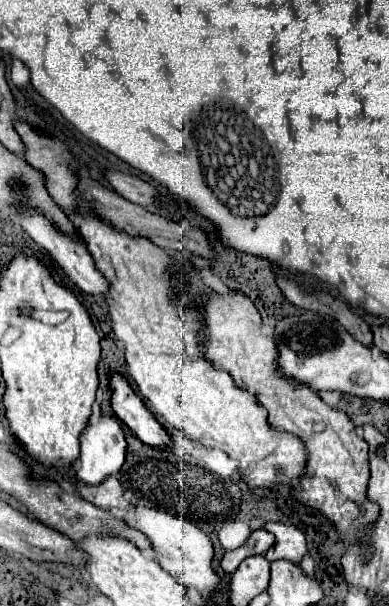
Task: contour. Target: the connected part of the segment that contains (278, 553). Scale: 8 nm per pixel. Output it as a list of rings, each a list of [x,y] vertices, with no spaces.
[[[266,522],[264,528],[276,536],[274,546],[266,552],[266,558],[270,562],[284,558],[298,564],[302,560],[302,556],[306,554],[306,538],[302,530],[298,530],[292,524],[282,524],[282,522]]]

